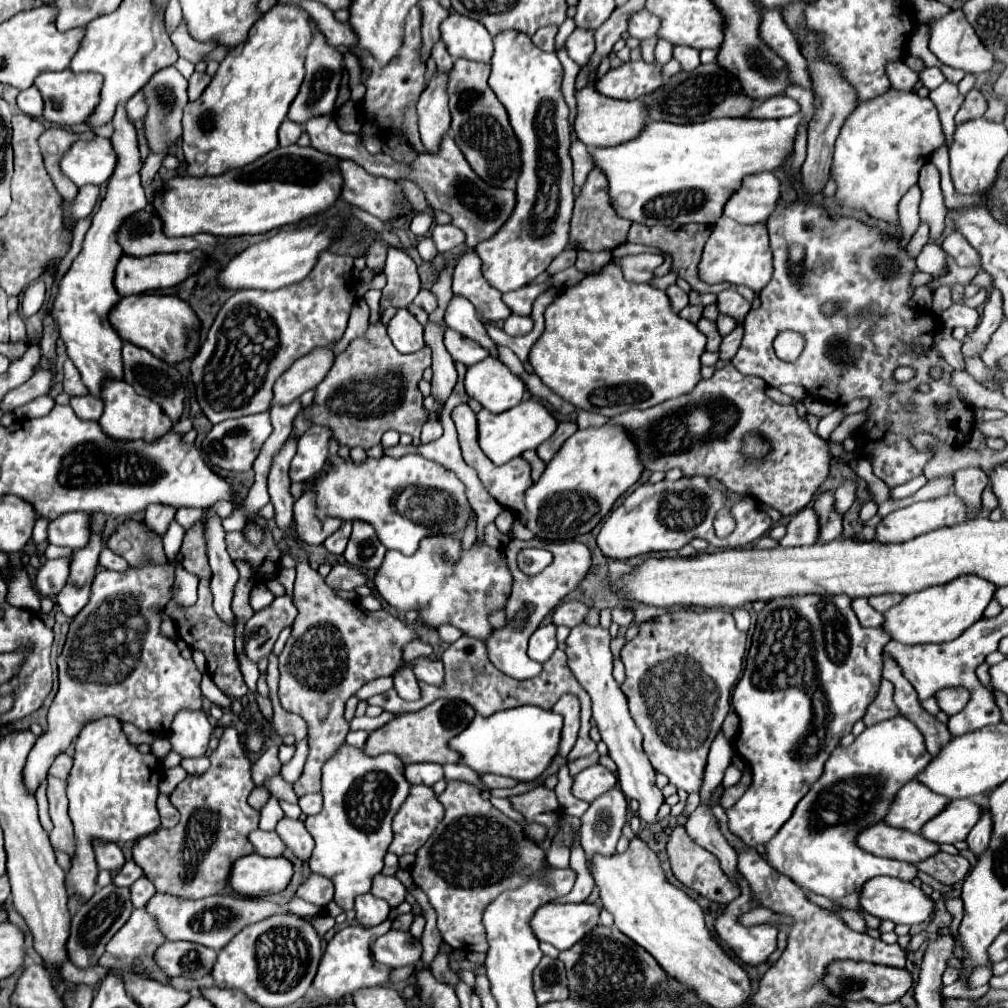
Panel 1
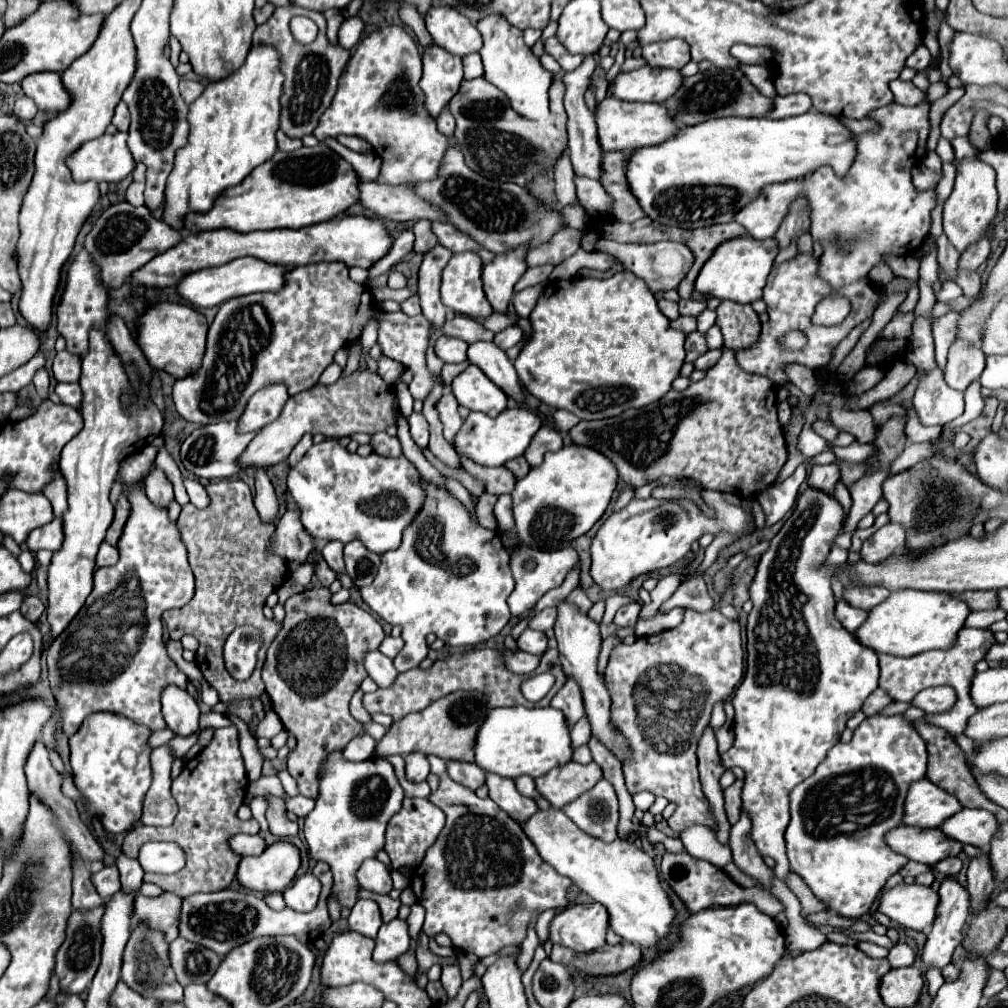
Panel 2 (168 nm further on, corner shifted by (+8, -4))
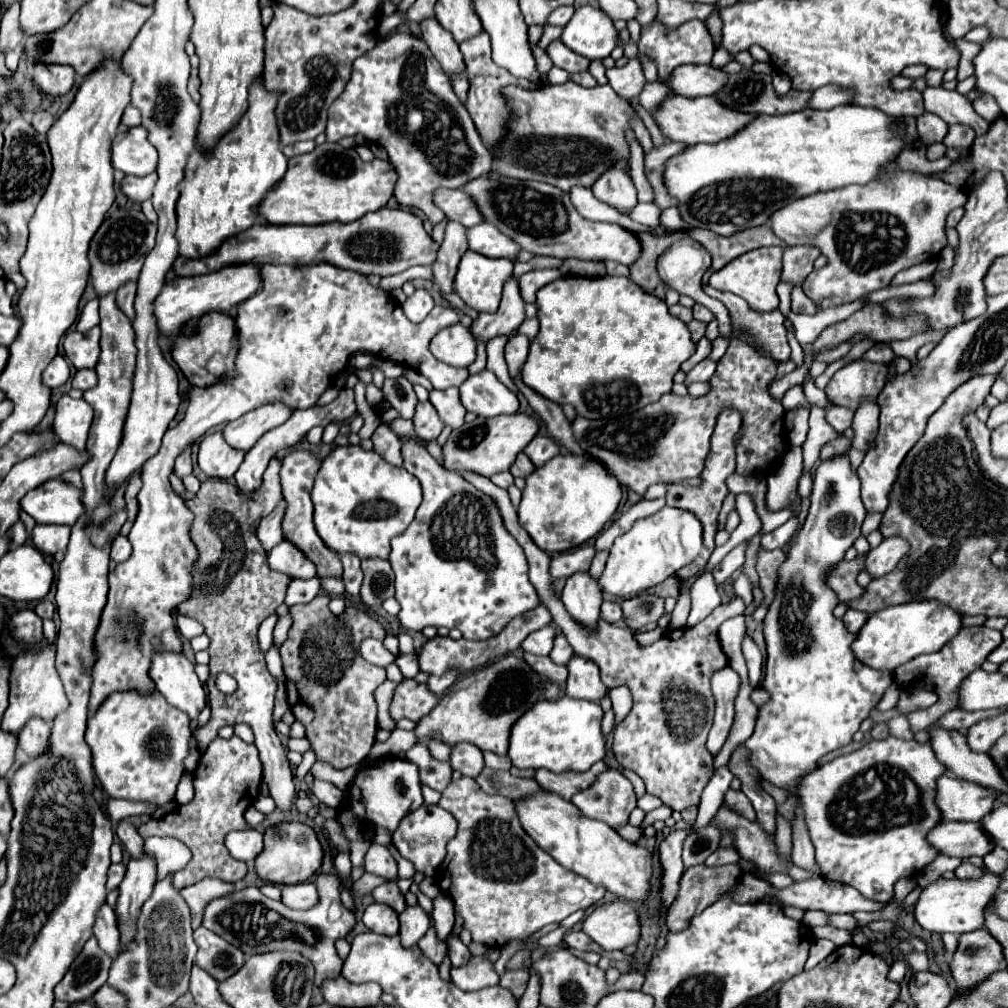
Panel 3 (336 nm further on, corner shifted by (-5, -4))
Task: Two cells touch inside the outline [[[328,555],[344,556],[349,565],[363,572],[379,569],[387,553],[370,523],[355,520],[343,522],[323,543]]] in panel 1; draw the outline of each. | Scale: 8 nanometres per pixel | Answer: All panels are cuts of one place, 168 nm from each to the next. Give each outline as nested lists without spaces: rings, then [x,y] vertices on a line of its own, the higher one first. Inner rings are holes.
[[[355,520],[343,554],[348,564],[363,572],[376,570],[382,565],[386,553],[387,549],[378,539],[374,527],[370,523]]]
[[[343,522],[340,529],[337,529],[336,532],[327,537],[326,541],[323,543],[323,547],[326,548],[328,555],[332,556],[331,553],[334,553],[333,557],[336,558],[344,554],[352,528],[353,522]]]

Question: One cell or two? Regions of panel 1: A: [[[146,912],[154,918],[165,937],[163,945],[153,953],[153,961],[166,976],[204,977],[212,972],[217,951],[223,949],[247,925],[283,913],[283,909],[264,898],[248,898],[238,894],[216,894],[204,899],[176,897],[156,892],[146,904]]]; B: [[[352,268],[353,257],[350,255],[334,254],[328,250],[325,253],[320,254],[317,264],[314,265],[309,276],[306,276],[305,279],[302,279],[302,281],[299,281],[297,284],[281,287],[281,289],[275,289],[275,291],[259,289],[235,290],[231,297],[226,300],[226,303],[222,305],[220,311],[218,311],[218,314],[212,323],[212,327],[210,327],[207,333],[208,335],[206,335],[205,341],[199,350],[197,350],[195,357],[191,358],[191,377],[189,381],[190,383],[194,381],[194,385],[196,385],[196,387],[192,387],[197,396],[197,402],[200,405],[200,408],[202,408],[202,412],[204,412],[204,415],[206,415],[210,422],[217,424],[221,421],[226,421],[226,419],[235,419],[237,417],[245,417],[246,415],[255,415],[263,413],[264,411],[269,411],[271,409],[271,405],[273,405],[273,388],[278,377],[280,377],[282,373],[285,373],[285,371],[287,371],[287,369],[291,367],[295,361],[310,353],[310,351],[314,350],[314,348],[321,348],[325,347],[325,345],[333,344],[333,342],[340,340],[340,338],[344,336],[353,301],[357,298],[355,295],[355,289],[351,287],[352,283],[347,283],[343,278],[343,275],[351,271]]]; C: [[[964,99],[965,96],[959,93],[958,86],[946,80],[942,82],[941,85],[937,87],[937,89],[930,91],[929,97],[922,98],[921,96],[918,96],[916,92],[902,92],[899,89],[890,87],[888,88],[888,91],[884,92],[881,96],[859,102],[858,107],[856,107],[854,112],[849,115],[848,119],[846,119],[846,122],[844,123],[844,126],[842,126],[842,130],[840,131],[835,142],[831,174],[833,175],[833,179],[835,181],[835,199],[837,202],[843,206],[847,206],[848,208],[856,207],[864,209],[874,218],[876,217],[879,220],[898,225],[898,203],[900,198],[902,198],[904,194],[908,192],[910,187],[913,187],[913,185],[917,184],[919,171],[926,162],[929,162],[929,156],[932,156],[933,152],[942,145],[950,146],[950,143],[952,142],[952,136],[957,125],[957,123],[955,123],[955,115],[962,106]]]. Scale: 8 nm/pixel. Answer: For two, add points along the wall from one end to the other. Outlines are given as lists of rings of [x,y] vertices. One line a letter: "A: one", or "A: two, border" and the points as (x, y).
A: two, border (165, 941), (188, 940), (203, 944), (216, 951)
B: one
C: two, border (929, 97), (937, 110), (946, 144)

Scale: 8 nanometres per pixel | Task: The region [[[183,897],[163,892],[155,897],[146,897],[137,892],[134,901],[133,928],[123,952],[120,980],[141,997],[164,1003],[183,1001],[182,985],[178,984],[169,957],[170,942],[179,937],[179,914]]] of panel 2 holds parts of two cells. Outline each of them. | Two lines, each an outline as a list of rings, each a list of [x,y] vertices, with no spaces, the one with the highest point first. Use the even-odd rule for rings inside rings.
[[[137,892],[134,901],[133,922],[147,922],[151,928],[161,929],[166,941],[179,937],[179,914],[183,897],[175,893],[163,892],[155,897],[146,897]]]
[[[144,921],[135,922],[124,948],[120,980],[141,997],[159,1000],[162,1004],[183,1001],[184,988],[178,984],[175,973],[171,969],[169,947],[170,942],[166,941],[161,929],[151,928]]]

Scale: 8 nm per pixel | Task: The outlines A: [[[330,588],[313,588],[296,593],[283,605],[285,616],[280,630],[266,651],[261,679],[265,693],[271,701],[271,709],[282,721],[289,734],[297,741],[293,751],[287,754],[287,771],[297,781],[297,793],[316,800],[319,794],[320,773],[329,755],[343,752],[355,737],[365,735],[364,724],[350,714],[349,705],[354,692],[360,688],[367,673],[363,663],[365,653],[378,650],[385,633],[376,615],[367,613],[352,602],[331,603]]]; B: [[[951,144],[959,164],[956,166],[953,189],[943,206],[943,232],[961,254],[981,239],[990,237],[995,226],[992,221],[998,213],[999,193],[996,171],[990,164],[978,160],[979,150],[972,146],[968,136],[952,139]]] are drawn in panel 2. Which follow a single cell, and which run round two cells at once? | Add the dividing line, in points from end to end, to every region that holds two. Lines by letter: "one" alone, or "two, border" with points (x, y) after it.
A: one
B: one

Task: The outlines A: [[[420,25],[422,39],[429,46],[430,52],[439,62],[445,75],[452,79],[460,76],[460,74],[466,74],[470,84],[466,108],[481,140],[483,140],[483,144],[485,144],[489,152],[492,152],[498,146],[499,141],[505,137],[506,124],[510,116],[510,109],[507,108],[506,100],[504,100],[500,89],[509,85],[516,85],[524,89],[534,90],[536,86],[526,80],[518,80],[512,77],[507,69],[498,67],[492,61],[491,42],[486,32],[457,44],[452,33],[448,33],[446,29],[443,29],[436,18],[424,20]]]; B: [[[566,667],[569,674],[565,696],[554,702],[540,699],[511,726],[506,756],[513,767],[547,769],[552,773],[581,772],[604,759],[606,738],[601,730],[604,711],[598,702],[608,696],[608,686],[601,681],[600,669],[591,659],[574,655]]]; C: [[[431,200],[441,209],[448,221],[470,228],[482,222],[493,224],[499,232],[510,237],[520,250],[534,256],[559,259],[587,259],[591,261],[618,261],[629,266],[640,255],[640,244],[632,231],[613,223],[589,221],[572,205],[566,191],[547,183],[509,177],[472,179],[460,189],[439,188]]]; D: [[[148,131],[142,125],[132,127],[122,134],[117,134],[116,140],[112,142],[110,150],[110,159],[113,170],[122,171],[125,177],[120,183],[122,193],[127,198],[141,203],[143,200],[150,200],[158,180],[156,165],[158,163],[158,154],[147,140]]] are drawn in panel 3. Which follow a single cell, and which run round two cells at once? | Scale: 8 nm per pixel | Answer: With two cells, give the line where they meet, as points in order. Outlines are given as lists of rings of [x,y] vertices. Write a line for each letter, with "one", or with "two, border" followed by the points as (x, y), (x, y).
A: two, border (459, 44), (458, 47), (464, 60), (466, 73)
B: two, border (565, 696), (572, 699), (581, 698), (597, 702)
C: two, border (459, 190), (462, 190), (471, 199), (484, 221)
D: two, border (155, 172), (148, 172), (143, 176), (131, 174), (125, 176)

